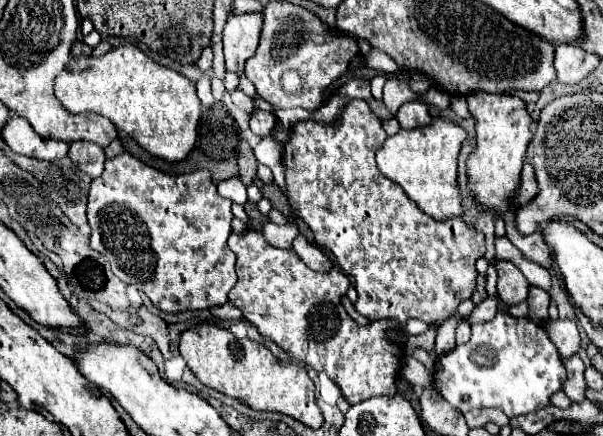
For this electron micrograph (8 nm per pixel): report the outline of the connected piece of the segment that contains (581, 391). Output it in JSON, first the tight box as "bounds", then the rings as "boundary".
{"bounds":[563,356,585,402],"boundary":[[[579,356],[575,358],[567,358],[563,360],[563,364],[567,366],[567,382],[563,386],[563,392],[571,398],[571,402],[583,402],[585,398],[585,364]]]}

